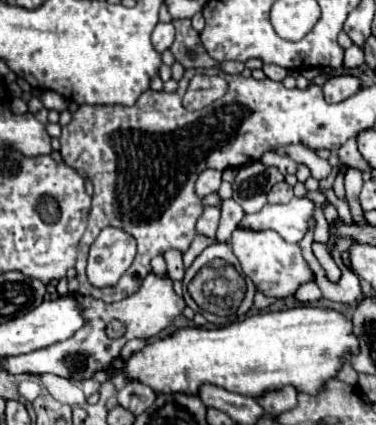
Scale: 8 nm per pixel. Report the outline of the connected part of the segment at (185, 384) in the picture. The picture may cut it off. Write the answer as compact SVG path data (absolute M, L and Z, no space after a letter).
M295 307L289 311L259 313L219 329L177 329L171 337L143 347L143 351L135 353L125 365L113 361L113 367L159 393L181 391L195 395L203 383L211 383L247 397L259 397L283 385L293 385L313 395L325 381L337 375L341 359L349 353L357 353L357 347L359 343L351 333L351 321L339 311Z

